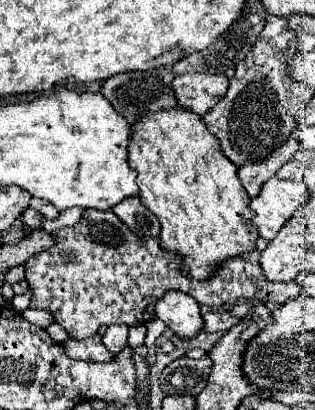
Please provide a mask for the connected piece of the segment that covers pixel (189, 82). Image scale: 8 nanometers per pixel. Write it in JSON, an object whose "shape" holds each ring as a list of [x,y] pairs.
{"shape":[[[187,73],[173,79],[173,91],[179,107],[187,107],[197,115],[205,115],[225,97],[229,79],[211,73]]]}

